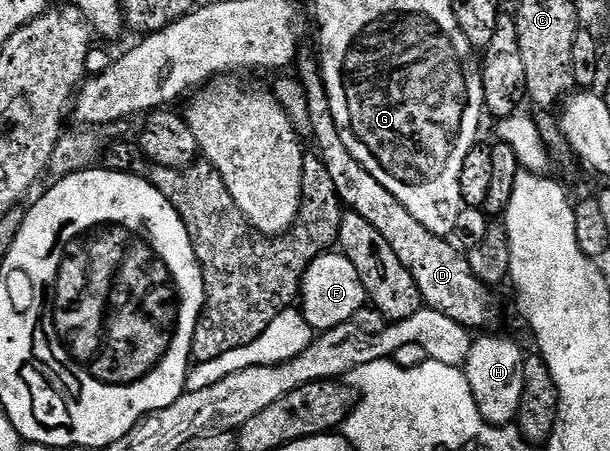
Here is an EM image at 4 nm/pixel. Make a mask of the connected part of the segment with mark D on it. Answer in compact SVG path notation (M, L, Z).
M305 50L298 51L295 61L296 79L307 94L307 114L309 115L308 131L313 131L313 140L317 143L317 152L321 155L320 163L327 170L333 188L337 192L337 199L348 211L359 214L387 238L387 246L395 250L399 262L411 270L411 278L415 278L415 286L419 286L424 307L439 310L439 314L447 314L447 318L455 318L465 328L470 330L485 330L488 324L497 320L497 312L493 309L493 296L490 285L483 284L471 270L468 259L446 237L431 234L427 226L419 222L343 146L343 138L339 138L339 130L335 126L335 118L331 114L331 102L327 98L325 82L321 79L321 61Z

